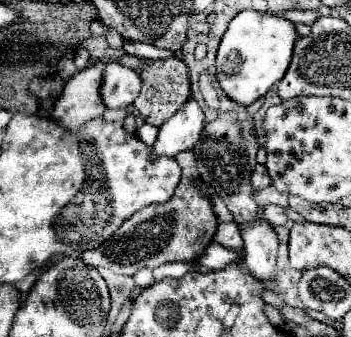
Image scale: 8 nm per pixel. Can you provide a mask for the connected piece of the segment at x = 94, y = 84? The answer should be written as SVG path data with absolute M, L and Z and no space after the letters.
M99 60L93 66L79 70L67 80L61 98L55 102L53 120L69 132L79 130L85 122L103 116L107 110L101 100L101 84L105 66L113 60Z

